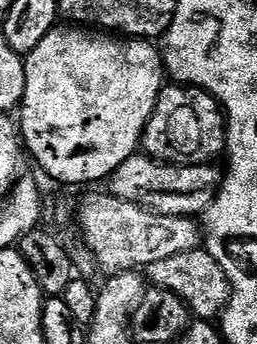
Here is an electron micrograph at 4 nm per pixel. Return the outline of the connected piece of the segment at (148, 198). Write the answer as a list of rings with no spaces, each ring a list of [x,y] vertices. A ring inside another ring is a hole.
[[[137,152],[125,160],[112,172],[109,179],[109,192],[114,198],[129,200],[138,206],[144,206],[146,210],[152,210],[158,214],[168,214],[169,216],[199,216],[209,208],[209,204],[219,194],[219,187],[223,185],[225,177],[222,169],[218,170],[218,165],[208,164],[206,166],[171,166],[167,162],[156,162],[155,159],[147,157],[142,152]]]

